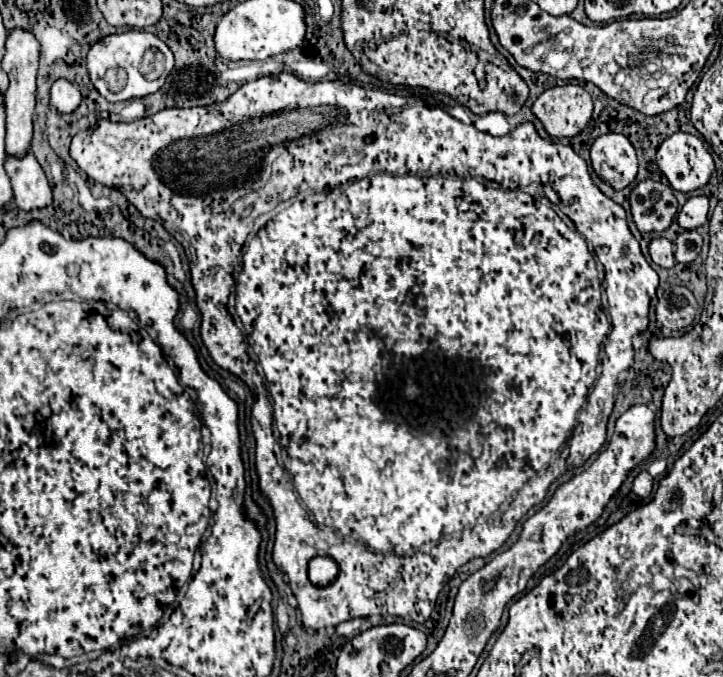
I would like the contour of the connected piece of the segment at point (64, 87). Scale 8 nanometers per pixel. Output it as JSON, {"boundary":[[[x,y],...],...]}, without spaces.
{"boundary":[[[58,79],[50,89],[50,101],[60,113],[72,113],[80,105],[82,97],[74,83],[66,79]]]}

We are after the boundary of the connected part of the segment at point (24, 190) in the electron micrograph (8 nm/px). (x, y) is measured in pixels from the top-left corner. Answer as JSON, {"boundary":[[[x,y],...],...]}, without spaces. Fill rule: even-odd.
{"boundary":[[[26,153],[22,159],[6,155],[4,167],[8,177],[12,179],[14,199],[20,209],[30,211],[52,203],[52,189],[34,153]]]}

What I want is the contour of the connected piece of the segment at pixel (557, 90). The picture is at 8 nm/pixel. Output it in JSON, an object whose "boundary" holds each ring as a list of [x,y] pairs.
{"boundary":[[[560,85],[546,89],[532,105],[532,113],[540,119],[550,137],[578,135],[592,115],[592,97],[580,85]]]}

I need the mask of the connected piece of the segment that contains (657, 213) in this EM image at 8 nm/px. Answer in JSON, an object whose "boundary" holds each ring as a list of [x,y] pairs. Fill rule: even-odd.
{"boundary":[[[654,179],[640,181],[630,193],[632,219],[638,231],[664,231],[672,223],[678,201],[670,189],[670,185]]]}

